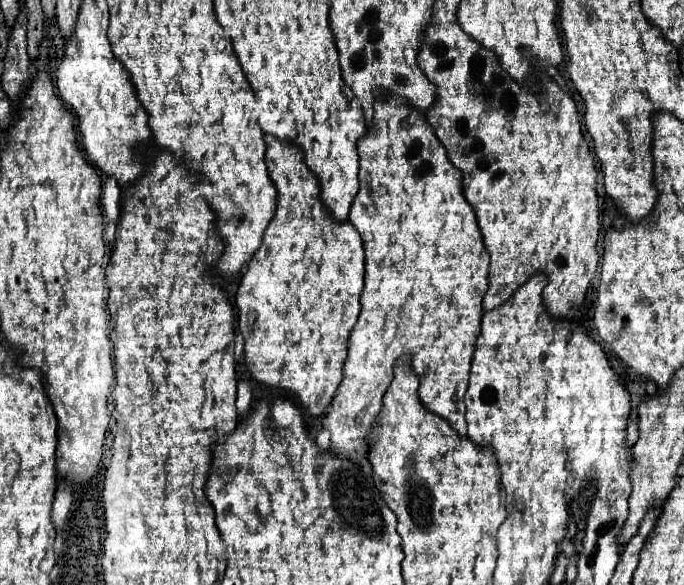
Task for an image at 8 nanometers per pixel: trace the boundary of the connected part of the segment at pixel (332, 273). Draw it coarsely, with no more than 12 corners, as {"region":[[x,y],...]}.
{"region":[[292,141],[242,277],[244,361],[318,417],[360,315],[364,247]]}

